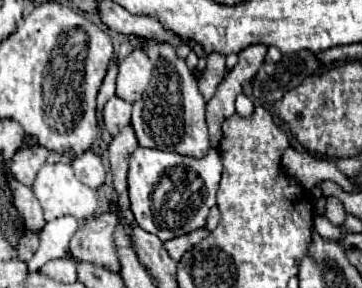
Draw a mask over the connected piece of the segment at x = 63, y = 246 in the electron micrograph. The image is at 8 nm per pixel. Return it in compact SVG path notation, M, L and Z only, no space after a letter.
M62 216L62 218L48 222L40 230L40 248L28 262L28 272L36 272L48 260L64 256L68 250L68 242L76 230L78 230L78 220L74 216Z

